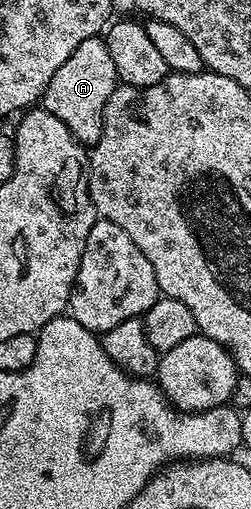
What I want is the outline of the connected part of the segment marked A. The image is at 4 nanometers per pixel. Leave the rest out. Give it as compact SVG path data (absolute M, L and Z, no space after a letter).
M97 35L86 39L86 43L78 43L78 47L74 47L74 55L58 67L54 79L50 79L50 87L46 87L42 105L50 111L50 115L62 119L62 123L70 127L81 145L91 147L102 135L106 103L117 87L118 78L107 43L103 36Z

